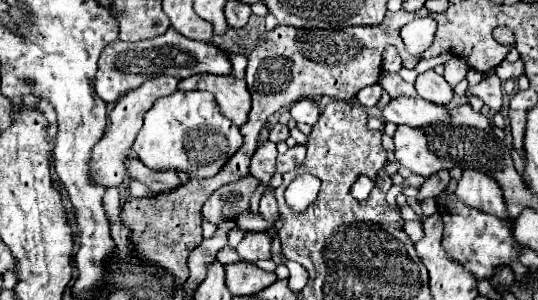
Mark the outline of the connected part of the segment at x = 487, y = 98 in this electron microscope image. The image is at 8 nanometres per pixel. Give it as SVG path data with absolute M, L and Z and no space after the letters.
M488 70L486 74L482 74L482 80L476 86L468 86L466 96L476 96L498 112L502 108L502 82L494 70Z

